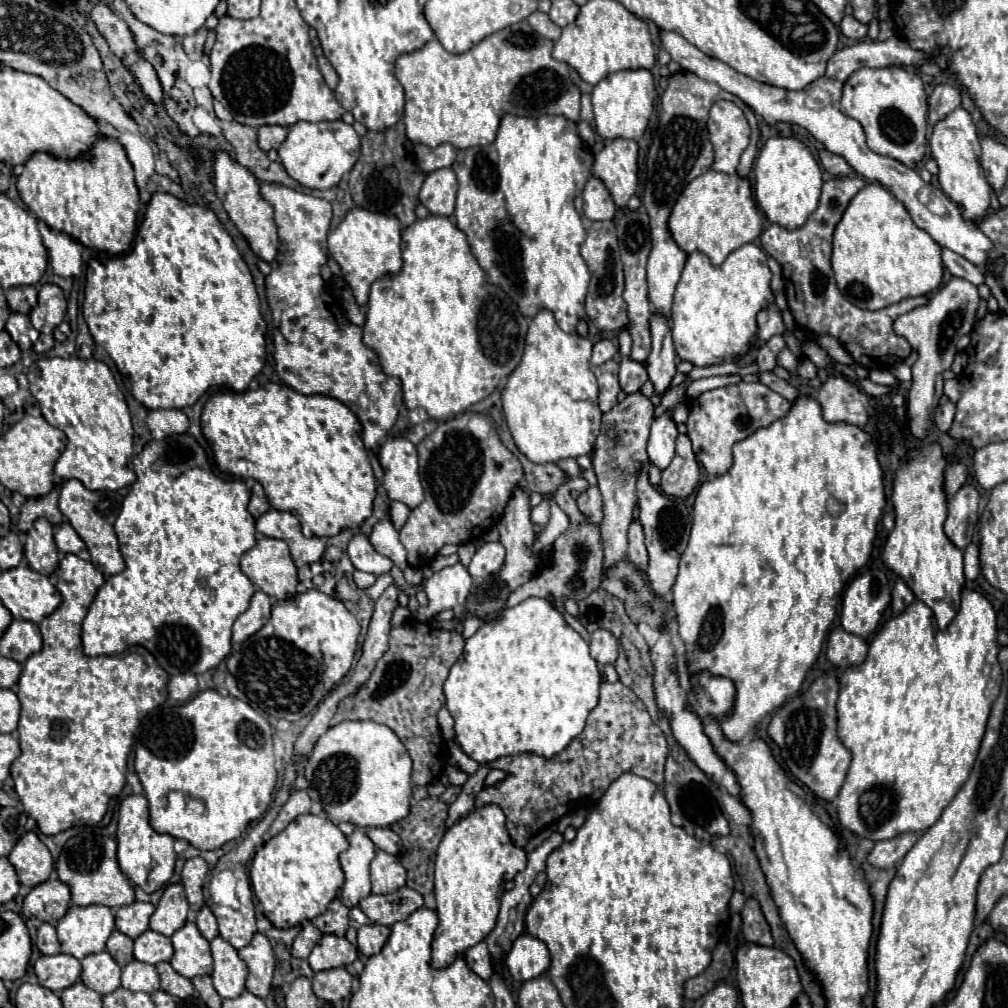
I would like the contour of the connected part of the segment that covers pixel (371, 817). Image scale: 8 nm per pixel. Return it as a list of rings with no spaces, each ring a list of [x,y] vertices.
[[[367,720],[331,726],[317,740],[305,778],[311,796],[321,802],[335,824],[351,822],[361,828],[391,826],[409,814],[411,758],[393,730],[383,724]]]

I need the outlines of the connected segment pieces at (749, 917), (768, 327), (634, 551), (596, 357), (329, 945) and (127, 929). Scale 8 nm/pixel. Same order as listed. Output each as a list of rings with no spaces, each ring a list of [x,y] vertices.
[[[749,898],[745,902],[745,908],[741,910],[741,918],[743,918],[743,940],[745,942],[753,942],[753,944],[761,944],[761,946],[773,946],[773,936],[771,936],[771,928],[761,912],[761,906],[755,898]]]
[[[773,304],[767,310],[761,310],[761,314],[757,316],[757,324],[759,324],[759,338],[755,342],[755,346],[767,342],[773,334],[783,334],[785,326],[779,314],[779,308]]]
[[[633,522],[629,526],[629,550],[627,550],[627,560],[635,564],[641,572],[647,570],[647,550],[643,542],[643,528],[639,522]]]
[[[601,338],[601,340],[599,340],[595,346],[593,346],[591,364],[593,364],[593,366],[599,366],[599,364],[603,364],[603,362],[611,360],[615,354],[617,354],[617,346],[615,346],[611,340]]]
[[[325,934],[309,956],[309,966],[313,972],[329,970],[329,968],[343,968],[357,958],[357,948],[347,942],[347,938],[339,938],[335,934]]]
[[[133,902],[133,904],[121,906],[121,908],[113,910],[115,926],[129,938],[137,938],[141,932],[147,930],[153,910],[155,910],[155,906],[149,902]]]

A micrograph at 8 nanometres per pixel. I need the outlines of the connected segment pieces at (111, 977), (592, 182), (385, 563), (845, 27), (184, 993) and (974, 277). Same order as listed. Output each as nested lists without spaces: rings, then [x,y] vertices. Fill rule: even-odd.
[[[107,952],[99,954],[89,954],[81,960],[81,982],[99,992],[99,994],[109,994],[121,986],[121,968],[115,964],[115,960]]]
[[[591,176],[583,190],[583,216],[589,220],[611,220],[615,214],[615,204],[611,200],[605,184]]]
[[[355,534],[351,540],[349,540],[349,546],[347,546],[347,554],[353,562],[353,566],[357,570],[363,570],[363,572],[371,572],[375,576],[379,574],[385,574],[391,570],[393,562],[385,556],[381,556],[369,542],[367,536],[363,534]]]
[[[845,16],[839,26],[841,26],[841,32],[843,32],[847,38],[861,40],[861,38],[867,36],[867,26],[861,24],[861,22],[857,22],[853,16]]]
[[[159,962],[157,966],[157,972],[159,972],[159,978],[161,978],[161,990],[173,994],[173,996],[179,996],[179,998],[187,998],[193,994],[193,984],[189,978],[177,974],[169,962]]]
[[[943,248],[943,264],[945,264],[945,266],[949,268],[949,272],[951,272],[953,276],[957,276],[957,278],[969,280],[969,282],[975,284],[975,286],[985,284],[985,274],[983,274],[977,266],[973,266],[969,260],[965,260],[963,256],[959,256],[959,254],[955,254],[955,252],[947,250],[947,248]]]

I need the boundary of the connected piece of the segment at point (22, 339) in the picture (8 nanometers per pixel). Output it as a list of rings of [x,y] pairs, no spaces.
[[[16,312],[10,313],[5,330],[22,350],[30,349],[40,335],[32,326],[28,315]]]

